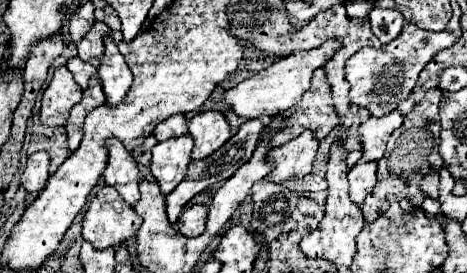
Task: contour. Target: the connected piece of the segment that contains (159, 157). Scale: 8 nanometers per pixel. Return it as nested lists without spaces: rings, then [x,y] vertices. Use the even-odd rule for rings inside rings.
[[[189,134],[163,140],[153,148],[153,158],[149,168],[163,194],[175,190],[175,186],[185,176],[185,170],[191,162],[191,150],[193,150],[193,138]]]

